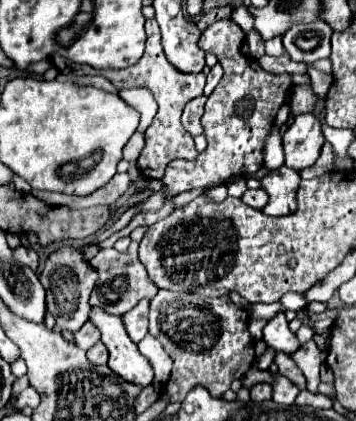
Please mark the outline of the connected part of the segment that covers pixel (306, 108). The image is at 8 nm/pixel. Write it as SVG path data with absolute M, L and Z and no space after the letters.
M231 19L217 21L207 27L201 35L201 49L211 51L217 55L219 63L223 65L223 79L213 89L207 99L203 127L205 137L209 141L207 149L193 161L171 161L169 169L165 171L163 183L167 185L165 191L171 195L225 183L233 177L249 177L263 167L263 147L275 123L275 117L283 103L289 99L291 115L313 113L317 105L317 95L311 87L309 75L273 75L263 71L255 59L247 59L241 53L241 45L245 41L245 33L237 23Z

